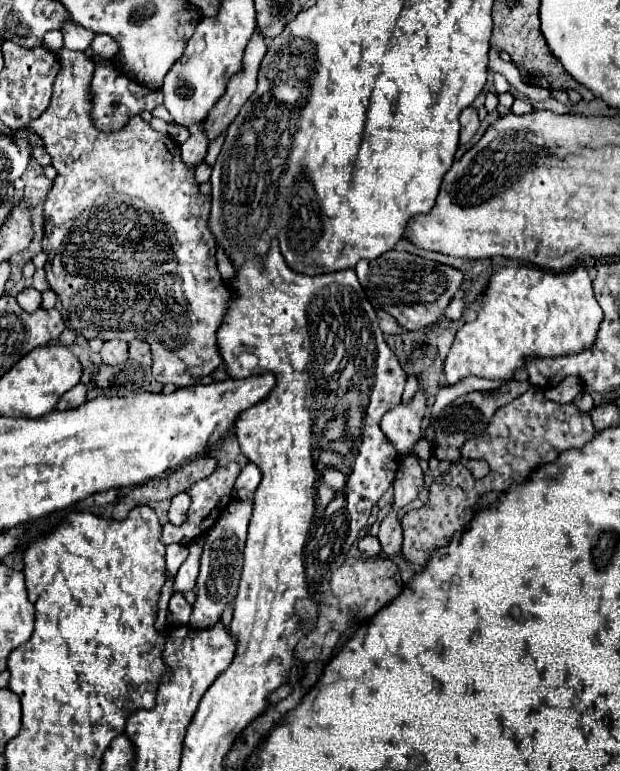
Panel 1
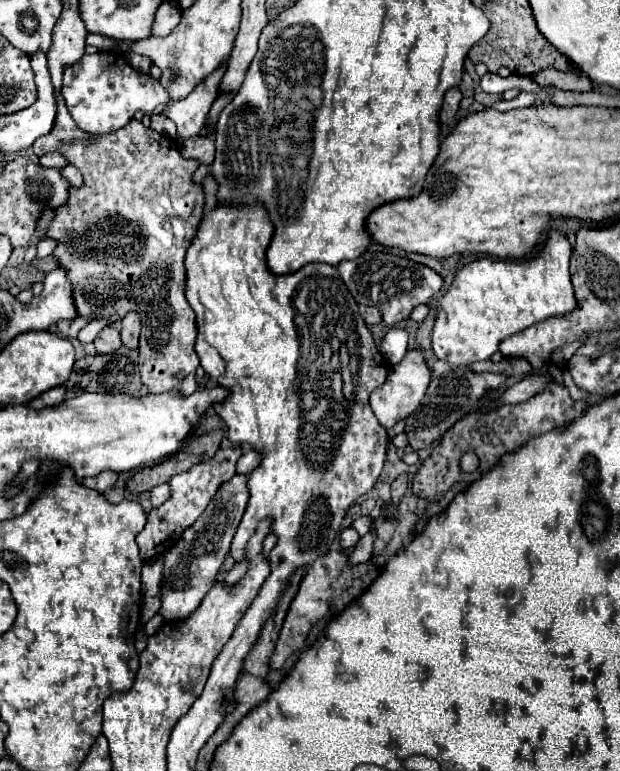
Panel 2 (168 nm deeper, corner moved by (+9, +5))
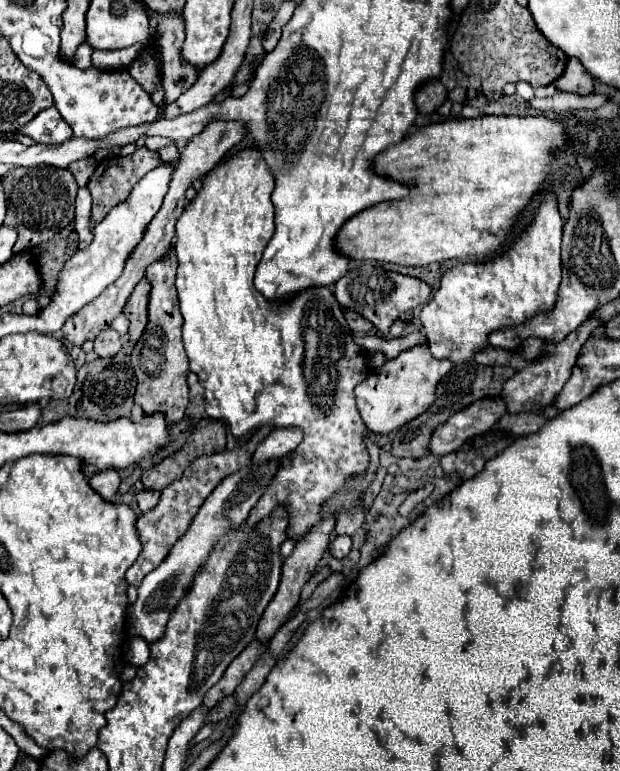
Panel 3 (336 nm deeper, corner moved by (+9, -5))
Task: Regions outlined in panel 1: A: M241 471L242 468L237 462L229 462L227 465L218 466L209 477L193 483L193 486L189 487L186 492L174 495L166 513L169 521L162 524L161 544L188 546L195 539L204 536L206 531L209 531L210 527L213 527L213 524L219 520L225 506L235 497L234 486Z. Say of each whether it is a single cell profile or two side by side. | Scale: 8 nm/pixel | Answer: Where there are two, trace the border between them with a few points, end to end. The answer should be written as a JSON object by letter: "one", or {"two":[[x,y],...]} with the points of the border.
{"A":{"two":[[186,491],[190,502],[185,518],[177,524],[168,522]]}}

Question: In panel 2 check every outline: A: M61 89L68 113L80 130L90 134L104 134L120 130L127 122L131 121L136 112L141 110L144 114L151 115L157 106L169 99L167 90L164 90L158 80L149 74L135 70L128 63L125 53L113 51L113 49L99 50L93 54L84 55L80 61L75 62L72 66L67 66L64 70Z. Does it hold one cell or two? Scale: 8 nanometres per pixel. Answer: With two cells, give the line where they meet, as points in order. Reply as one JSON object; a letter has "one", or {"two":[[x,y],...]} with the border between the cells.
{"A":"one"}

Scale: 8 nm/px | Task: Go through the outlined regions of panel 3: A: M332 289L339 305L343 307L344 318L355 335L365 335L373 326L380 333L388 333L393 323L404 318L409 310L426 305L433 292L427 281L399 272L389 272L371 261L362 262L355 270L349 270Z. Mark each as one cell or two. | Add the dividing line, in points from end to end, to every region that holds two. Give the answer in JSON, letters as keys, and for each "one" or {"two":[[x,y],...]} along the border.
{"A":{"two":[[343,308],[357,311],[373,325]]}}

